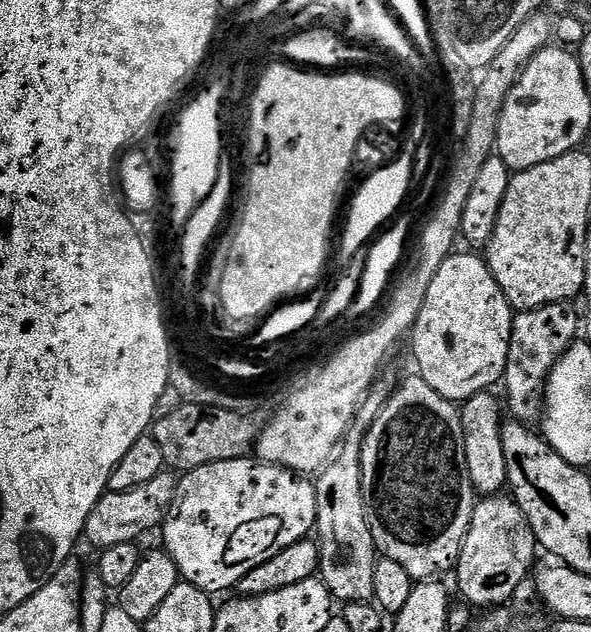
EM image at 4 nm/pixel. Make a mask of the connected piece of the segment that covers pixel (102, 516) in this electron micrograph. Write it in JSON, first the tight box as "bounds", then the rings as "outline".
{"bounds":[84,469,179,549],"outline":[[[164,469],[156,477],[152,477],[152,481],[144,481],[144,485],[139,487],[133,487],[127,491],[107,490],[106,494],[100,497],[100,501],[96,501],[92,513],[88,513],[88,521],[84,532],[85,542],[90,542],[95,549],[111,547],[112,545],[124,545],[125,543],[141,540],[141,535],[148,534],[153,527],[154,530],[161,528],[166,512],[169,511],[172,501],[178,492],[178,481],[179,476],[177,474]]]}

